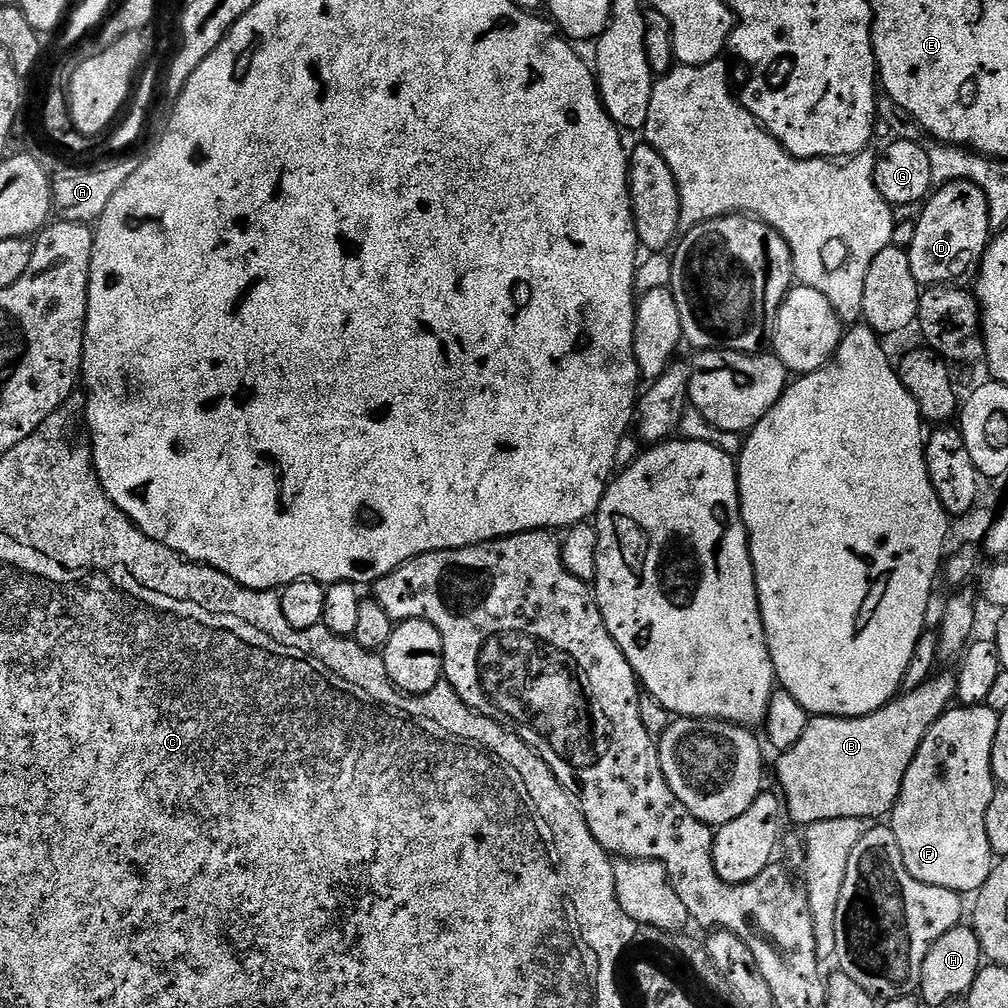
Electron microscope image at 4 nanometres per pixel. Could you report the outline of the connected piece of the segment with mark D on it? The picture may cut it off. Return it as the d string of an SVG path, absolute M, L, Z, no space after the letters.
M968 180L939 185L919 209L914 242L910 242L910 246L906 249L914 278L922 286L967 289L980 274L980 263L984 261L984 251L988 249L993 232L988 213L988 199L981 188L974 186Z

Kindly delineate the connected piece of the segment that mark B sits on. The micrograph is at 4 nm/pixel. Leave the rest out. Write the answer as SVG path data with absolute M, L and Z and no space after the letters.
M951 671L933 675L931 679L925 681L924 684L918 686L912 692L905 691L903 694L897 695L891 704L887 704L885 708L879 708L874 714L869 716L859 716L858 718L842 718L841 716L812 716L809 719L806 730L802 734L802 738L798 738L795 746L790 746L790 750L779 753L780 761L776 764L776 778L780 782L779 791L782 793L782 799L786 809L787 819L793 820L796 824L807 826L809 824L817 824L818 822L830 822L830 818L858 818L876 822L879 816L887 817L891 813L892 808L896 805L898 794L902 790L902 782L906 778L906 770L910 770L910 762L914 762L914 758L918 754L918 746L922 746L922 738L926 738L926 734L930 730L930 726L934 726L934 722L938 722L938 718L943 712L947 712L953 701L956 700L956 677Z

